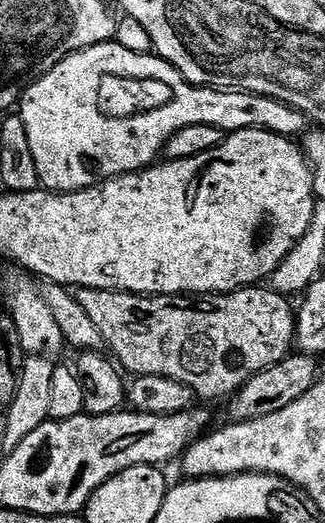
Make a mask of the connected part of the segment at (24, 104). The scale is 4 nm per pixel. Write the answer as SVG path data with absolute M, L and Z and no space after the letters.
M114 42L89 46L57 62L53 70L45 73L40 80L34 80L24 90L17 105L17 114L25 122L25 134L29 134L29 146L33 149L33 162L37 162L40 185L48 192L80 192L103 180L150 168L160 159L169 138L185 126L211 124L228 133L240 132L242 128L260 128L288 138L298 137L309 128L306 113L299 112L290 104L282 104L272 96L190 84L160 56L125 50L125 46Z

